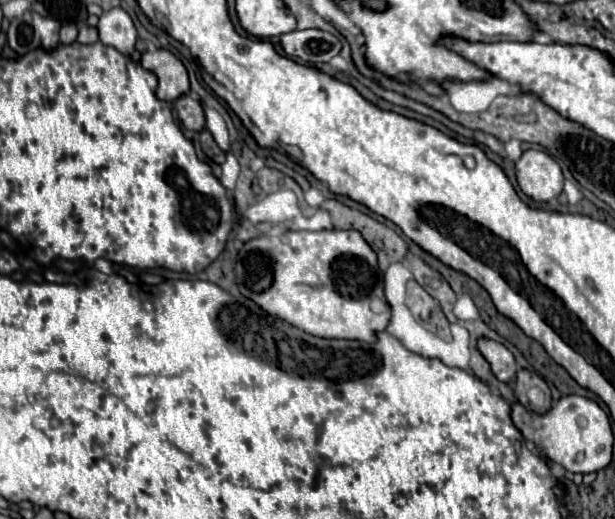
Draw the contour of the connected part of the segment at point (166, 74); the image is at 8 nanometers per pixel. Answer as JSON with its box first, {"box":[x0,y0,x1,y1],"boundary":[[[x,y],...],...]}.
{"box":[141,49,189,103],"boundary":[[[167,49],[145,51],[141,65],[159,77],[157,97],[173,103],[181,95],[189,93],[189,77],[185,65]]]}

